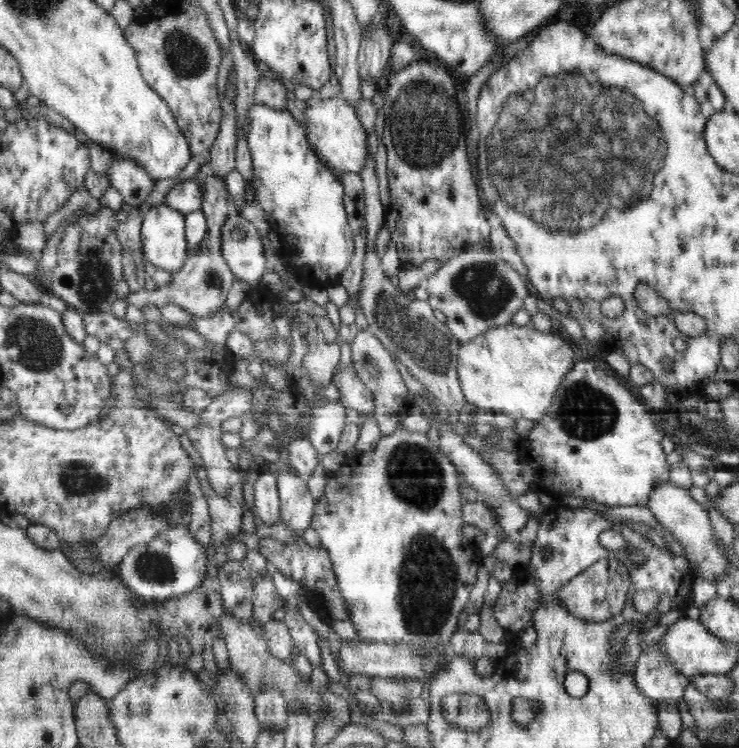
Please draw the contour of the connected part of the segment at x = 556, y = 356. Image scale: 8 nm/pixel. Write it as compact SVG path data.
M514 323L497 326L458 344L457 372L466 404L477 406L479 412L504 413L515 420L524 418L536 422L547 417L554 394L574 367L575 352L571 341L557 337L552 330L541 332L532 326Z

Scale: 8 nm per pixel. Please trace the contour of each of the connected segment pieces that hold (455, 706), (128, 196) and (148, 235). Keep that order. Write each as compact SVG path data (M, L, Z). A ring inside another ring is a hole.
M462 693L443 696L441 714L446 725L468 730L478 730L490 720L484 700Z
M116 158L106 172L109 174L110 187L124 197L126 208L146 202L156 182L142 166L128 159Z
M158 205L146 210L142 219L141 241L143 244L143 256L150 263L172 274L177 273L190 256L185 237L185 215L168 205Z

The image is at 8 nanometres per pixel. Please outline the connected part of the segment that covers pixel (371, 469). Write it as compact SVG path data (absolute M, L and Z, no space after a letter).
M400 425L392 434L382 435L376 447L370 452L364 452L360 456L352 456L350 464L341 465L336 471L329 473L324 486L324 494L316 504L314 516L310 521L312 530L318 532L321 544L324 545L338 581L338 588L350 611L350 620L358 635L358 643L366 644L412 644L420 653L433 653L444 650L444 646L450 644L450 636L458 630L458 621L463 619L464 606L468 604L468 596L478 580L478 568L481 560L477 551L470 550L464 542L464 501L459 492L461 476L456 471L456 466L444 455L438 447L438 440L430 439L427 434L420 432L408 432Z

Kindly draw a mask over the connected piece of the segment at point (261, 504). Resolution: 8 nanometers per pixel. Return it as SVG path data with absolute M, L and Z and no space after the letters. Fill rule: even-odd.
M258 470L254 489L254 514L260 516L262 522L266 524L276 523L281 519L281 503L276 475L271 470Z

